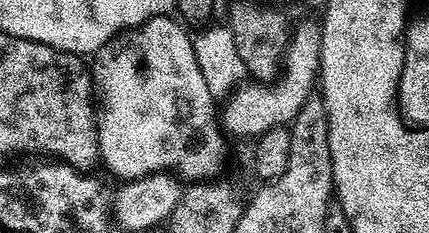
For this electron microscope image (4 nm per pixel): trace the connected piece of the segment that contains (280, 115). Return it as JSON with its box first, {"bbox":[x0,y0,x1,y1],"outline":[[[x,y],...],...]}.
{"bbox":[221,20,322,138],"outline":[[[311,20],[304,24],[295,24],[290,36],[290,43],[283,55],[281,74],[270,83],[244,82],[230,96],[226,97],[221,108],[221,128],[224,133],[235,136],[257,138],[270,128],[290,125],[291,119],[305,106],[305,102],[316,87],[319,74],[319,55],[321,54],[322,27]]]}

